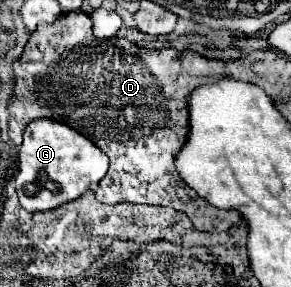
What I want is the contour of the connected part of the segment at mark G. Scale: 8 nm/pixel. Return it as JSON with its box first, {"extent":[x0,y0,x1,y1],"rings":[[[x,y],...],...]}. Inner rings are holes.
{"extent":[16,119,108,211],"rings":[[[54,119],[32,121],[24,131],[18,155],[20,165],[16,175],[16,193],[26,211],[48,211],[78,199],[108,171],[108,157],[88,137]]]}

